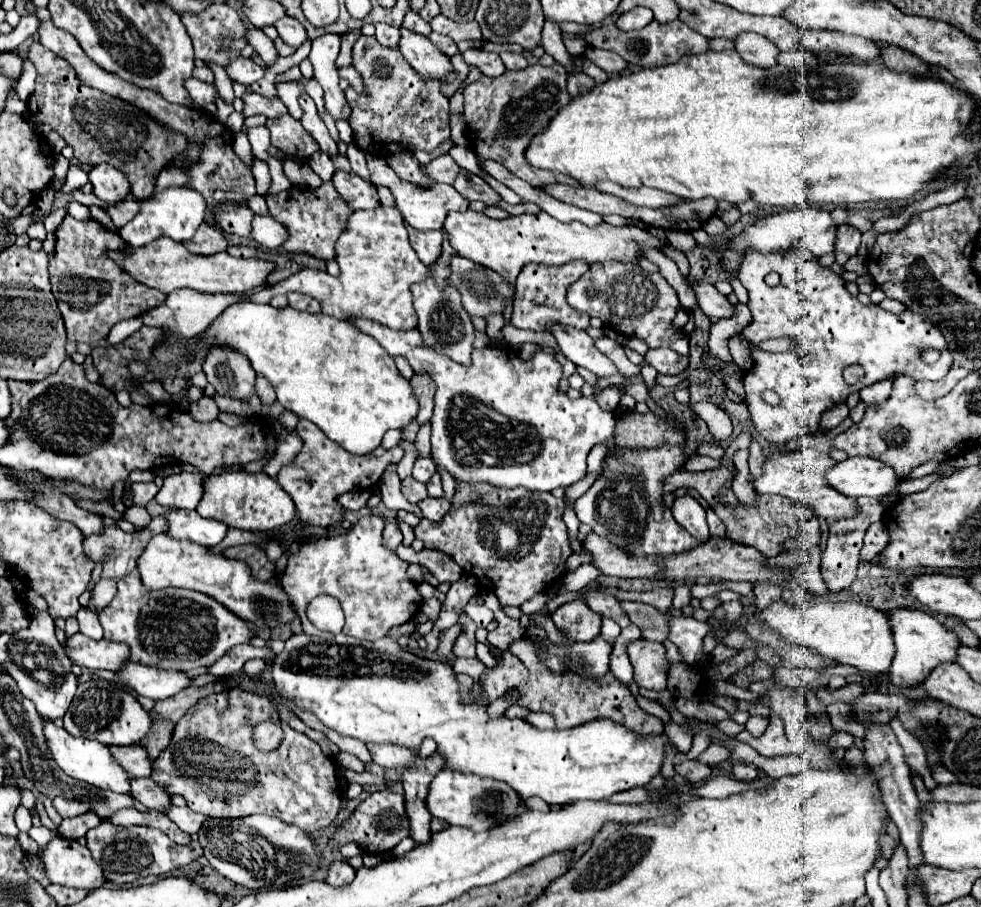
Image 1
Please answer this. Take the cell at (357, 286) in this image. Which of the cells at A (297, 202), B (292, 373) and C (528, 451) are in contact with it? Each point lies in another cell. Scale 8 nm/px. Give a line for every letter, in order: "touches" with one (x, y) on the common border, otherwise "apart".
A: touches (340, 234)
B: touches (336, 317)
C: touches (383, 325)

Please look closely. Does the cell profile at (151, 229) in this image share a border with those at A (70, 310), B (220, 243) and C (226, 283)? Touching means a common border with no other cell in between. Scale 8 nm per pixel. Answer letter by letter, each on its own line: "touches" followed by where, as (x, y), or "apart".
A: touches (124, 239)
B: touches (194, 234)
C: touches (154, 240)

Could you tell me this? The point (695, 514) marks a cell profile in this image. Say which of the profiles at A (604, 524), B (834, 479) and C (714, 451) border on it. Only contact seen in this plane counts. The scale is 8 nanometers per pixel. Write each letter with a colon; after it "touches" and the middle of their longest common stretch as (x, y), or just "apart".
A: touches (683, 527)
B: apart
C: apart

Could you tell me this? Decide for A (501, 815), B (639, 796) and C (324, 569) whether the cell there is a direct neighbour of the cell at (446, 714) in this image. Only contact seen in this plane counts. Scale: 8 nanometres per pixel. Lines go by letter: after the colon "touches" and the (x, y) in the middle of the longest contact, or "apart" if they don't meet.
A: touches (486, 776)
B: touches (625, 790)
C: touches (362, 639)

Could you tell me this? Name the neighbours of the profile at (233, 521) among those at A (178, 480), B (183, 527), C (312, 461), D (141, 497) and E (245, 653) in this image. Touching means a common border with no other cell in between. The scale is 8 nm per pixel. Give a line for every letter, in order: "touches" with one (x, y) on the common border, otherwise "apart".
A: touches (202, 494)
B: touches (212, 518)
C: touches (289, 496)
D: apart
E: apart

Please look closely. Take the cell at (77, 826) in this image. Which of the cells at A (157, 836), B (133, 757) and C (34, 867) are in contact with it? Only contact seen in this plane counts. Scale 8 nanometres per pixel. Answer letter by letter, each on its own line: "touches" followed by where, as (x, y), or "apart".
A: touches (92, 828)
B: apart
C: apart

